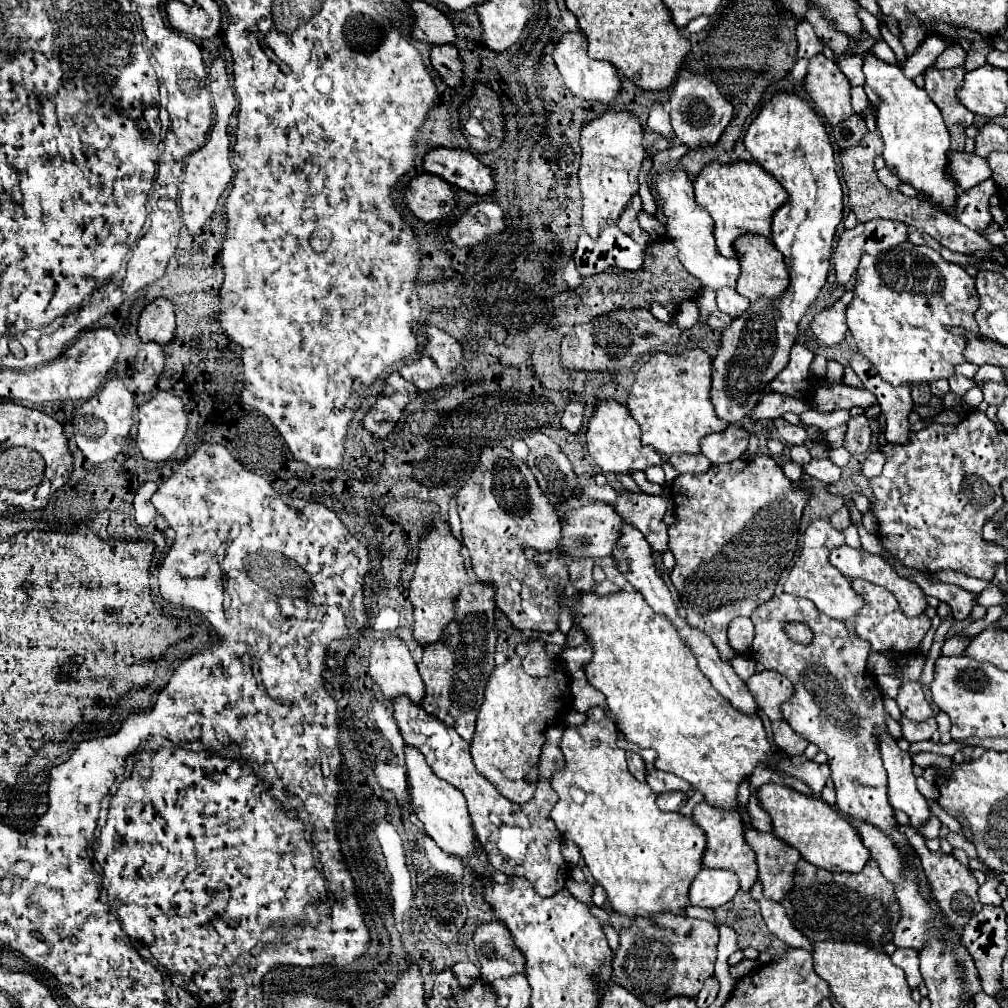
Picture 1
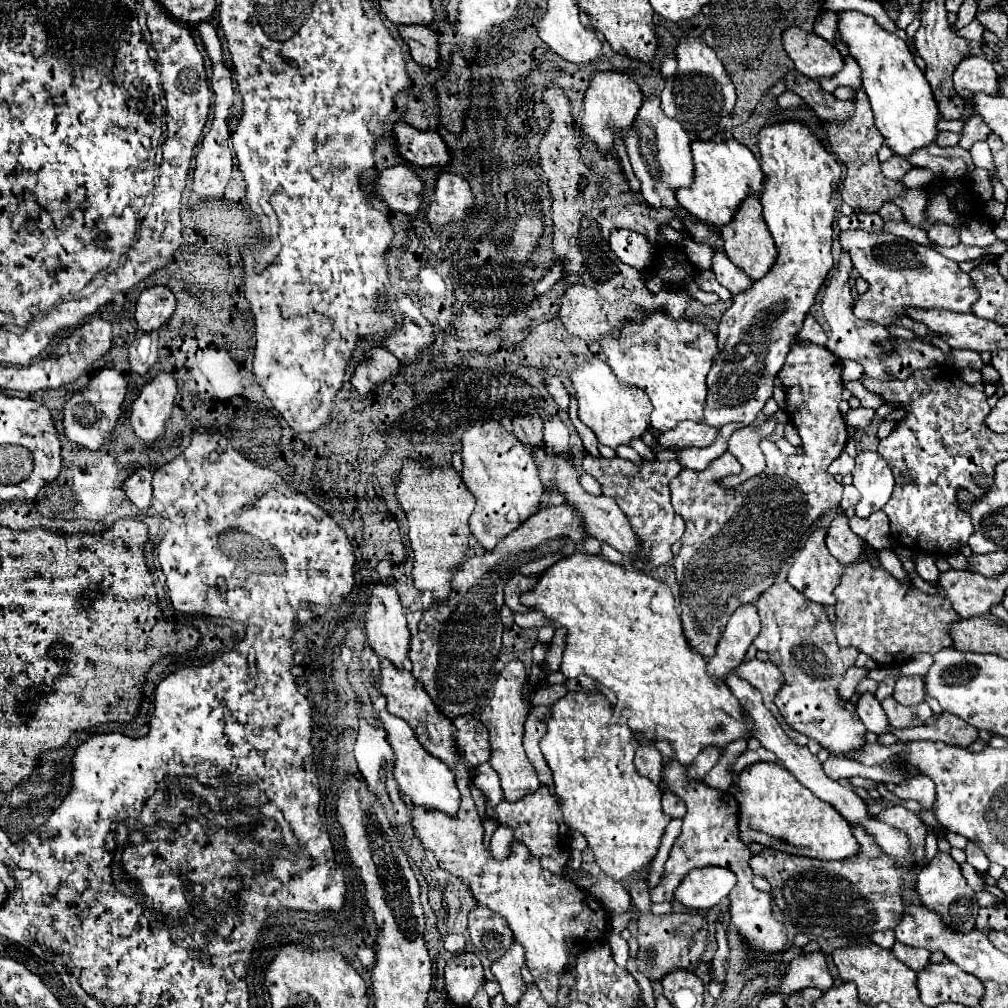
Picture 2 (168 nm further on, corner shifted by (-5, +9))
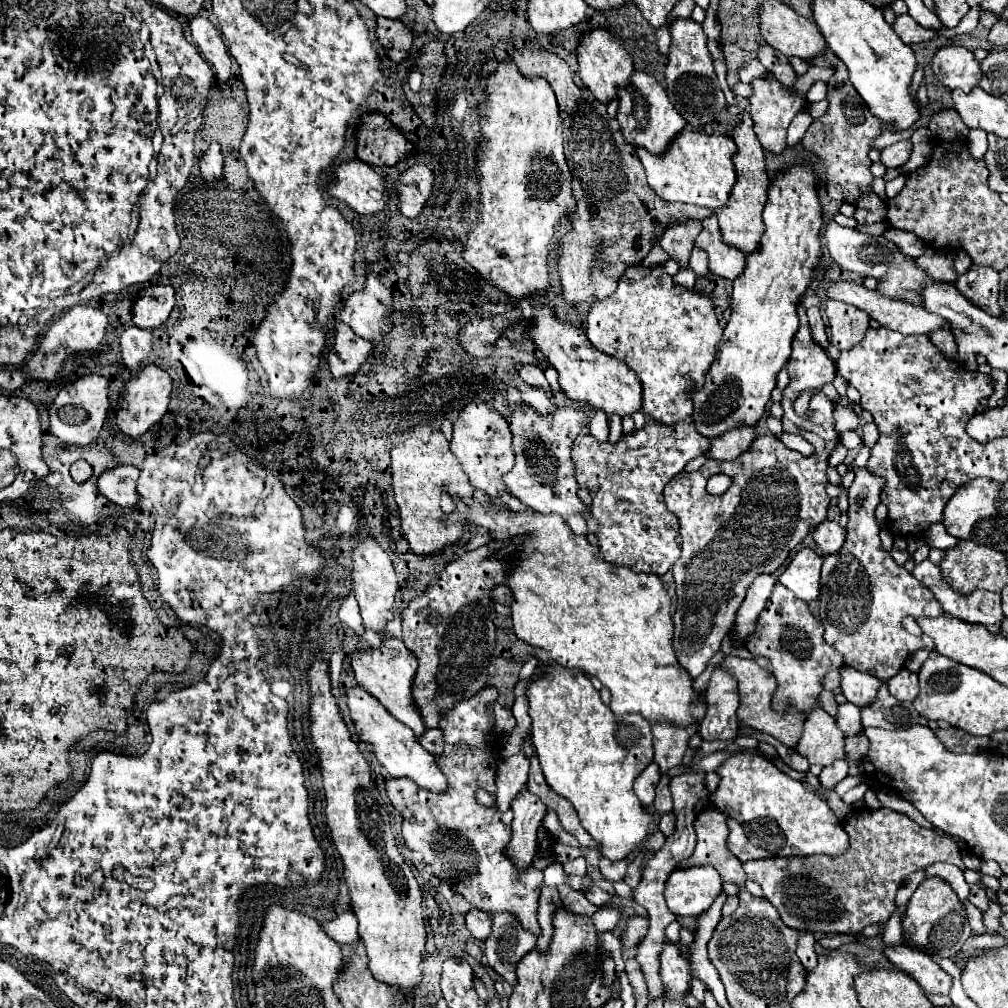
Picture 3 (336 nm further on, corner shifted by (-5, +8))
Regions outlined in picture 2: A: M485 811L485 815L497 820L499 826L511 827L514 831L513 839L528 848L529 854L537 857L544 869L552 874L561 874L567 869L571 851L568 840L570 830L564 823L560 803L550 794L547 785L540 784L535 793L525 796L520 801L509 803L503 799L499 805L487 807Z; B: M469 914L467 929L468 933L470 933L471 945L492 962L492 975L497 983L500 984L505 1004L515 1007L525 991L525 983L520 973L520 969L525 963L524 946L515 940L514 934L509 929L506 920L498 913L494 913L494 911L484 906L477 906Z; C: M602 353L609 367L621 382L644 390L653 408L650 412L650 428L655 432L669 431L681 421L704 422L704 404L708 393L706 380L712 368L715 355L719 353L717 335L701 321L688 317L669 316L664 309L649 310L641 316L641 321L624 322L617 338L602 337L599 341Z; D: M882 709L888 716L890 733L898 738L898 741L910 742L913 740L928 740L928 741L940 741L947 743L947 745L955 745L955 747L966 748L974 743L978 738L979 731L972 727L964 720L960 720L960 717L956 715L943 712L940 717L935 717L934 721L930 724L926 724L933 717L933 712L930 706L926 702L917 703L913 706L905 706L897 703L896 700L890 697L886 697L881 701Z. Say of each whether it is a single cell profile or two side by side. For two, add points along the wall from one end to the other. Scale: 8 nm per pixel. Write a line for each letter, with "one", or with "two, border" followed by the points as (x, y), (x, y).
A: one
B: two, border (514, 939), (504, 954), (492, 962)
C: one
D: two, border (925, 724), (902, 728), (892, 727)

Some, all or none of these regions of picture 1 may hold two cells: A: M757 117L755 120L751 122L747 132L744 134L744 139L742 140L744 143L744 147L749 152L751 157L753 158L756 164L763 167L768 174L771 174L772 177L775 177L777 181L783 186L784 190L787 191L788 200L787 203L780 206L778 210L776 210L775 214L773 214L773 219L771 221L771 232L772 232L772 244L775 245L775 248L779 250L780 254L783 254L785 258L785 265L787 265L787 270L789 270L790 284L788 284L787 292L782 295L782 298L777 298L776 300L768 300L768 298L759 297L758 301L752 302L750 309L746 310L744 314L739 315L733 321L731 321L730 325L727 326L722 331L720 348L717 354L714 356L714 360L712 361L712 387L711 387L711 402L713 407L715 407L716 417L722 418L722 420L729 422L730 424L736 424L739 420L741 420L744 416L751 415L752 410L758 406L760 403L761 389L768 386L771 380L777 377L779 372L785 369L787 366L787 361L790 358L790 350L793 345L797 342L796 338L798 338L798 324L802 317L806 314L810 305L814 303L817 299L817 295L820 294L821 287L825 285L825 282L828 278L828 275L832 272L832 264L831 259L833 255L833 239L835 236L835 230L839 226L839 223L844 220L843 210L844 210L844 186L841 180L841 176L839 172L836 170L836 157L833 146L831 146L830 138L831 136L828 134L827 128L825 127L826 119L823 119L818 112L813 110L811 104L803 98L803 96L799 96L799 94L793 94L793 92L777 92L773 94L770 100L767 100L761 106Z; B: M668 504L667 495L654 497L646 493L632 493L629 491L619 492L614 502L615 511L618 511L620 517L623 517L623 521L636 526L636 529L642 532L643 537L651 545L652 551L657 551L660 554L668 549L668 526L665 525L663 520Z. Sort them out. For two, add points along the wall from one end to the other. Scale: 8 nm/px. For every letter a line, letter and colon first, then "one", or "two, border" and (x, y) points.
A: one
B: one

